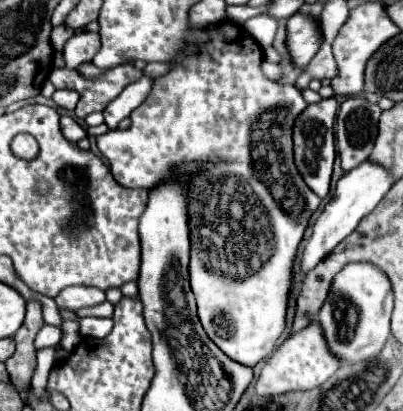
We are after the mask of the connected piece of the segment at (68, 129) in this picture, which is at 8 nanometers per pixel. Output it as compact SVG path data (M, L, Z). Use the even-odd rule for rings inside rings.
M63 115L61 117L61 131L63 131L63 137L69 139L71 143L77 143L79 139L87 137L85 129L73 117L69 117L69 115Z

